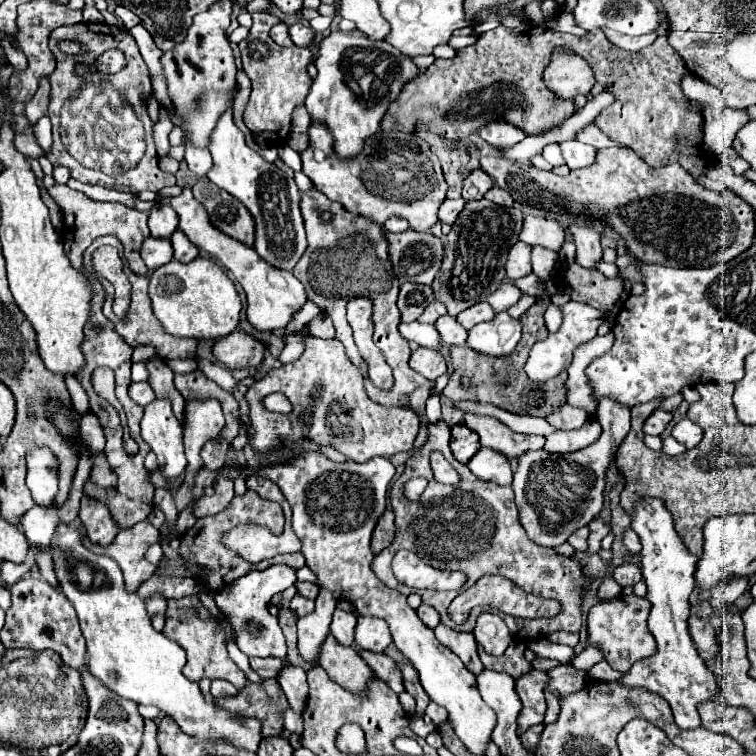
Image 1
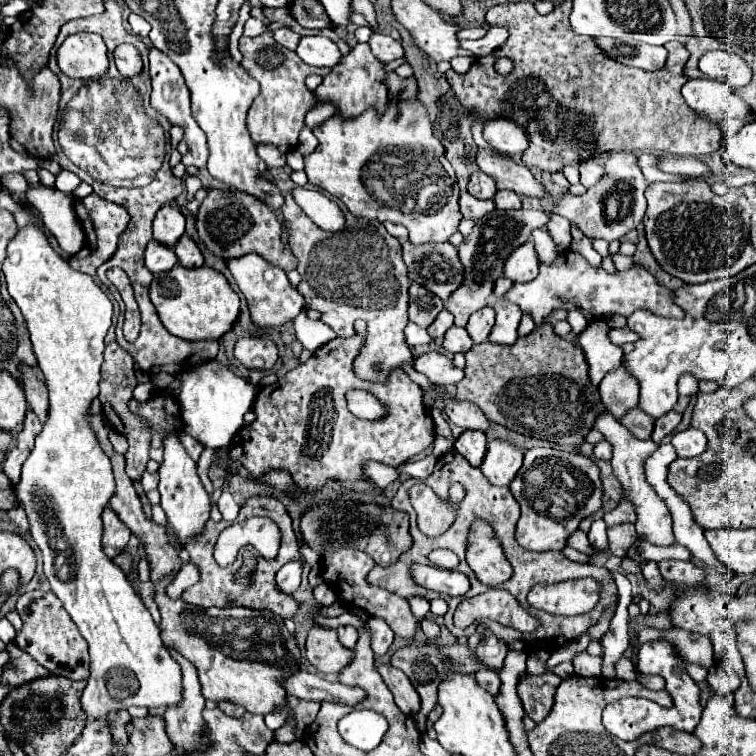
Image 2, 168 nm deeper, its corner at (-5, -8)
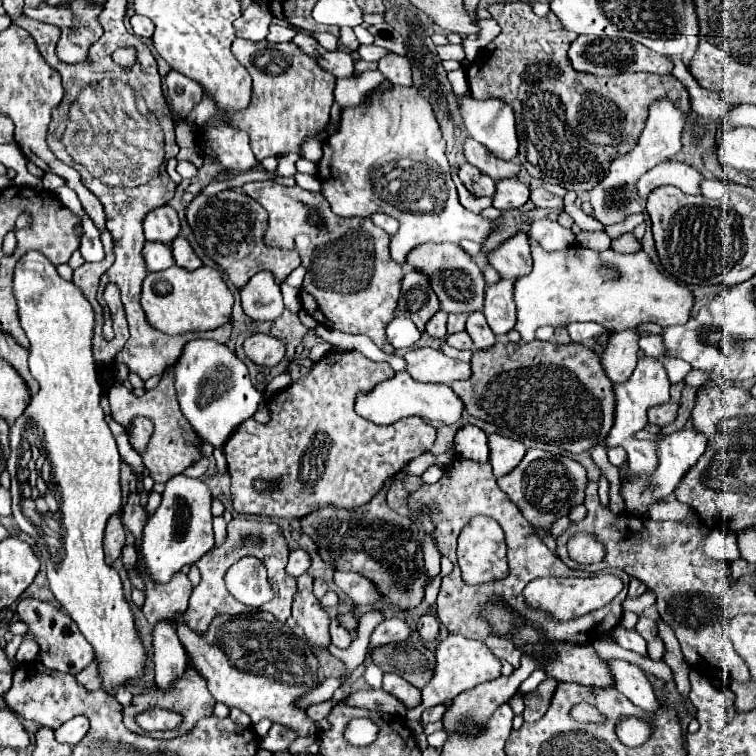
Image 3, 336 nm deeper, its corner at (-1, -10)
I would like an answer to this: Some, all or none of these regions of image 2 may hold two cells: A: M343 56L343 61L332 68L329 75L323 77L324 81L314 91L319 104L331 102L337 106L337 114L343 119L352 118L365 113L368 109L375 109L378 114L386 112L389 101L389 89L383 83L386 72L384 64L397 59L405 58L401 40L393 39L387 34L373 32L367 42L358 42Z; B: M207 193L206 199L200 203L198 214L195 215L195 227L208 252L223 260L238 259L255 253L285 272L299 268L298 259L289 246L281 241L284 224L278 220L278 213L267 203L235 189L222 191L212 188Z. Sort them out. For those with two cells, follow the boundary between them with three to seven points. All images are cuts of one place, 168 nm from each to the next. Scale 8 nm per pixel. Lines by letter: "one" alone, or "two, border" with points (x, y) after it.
A: two, border (367, 42), (371, 53), (383, 64)
B: one

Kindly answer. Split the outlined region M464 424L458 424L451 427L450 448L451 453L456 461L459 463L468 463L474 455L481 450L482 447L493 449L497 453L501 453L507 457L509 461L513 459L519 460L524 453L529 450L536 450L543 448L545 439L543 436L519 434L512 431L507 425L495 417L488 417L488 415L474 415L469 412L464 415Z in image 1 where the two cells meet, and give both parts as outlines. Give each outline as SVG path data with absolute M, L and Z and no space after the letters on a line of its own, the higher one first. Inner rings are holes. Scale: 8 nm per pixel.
M467 412L464 417L464 424L477 433L482 447L501 453L509 461L519 460L529 450L543 448L543 436L519 434L493 416Z
M458 424L451 427L450 448L454 459L466 464L482 446L477 433L465 424Z

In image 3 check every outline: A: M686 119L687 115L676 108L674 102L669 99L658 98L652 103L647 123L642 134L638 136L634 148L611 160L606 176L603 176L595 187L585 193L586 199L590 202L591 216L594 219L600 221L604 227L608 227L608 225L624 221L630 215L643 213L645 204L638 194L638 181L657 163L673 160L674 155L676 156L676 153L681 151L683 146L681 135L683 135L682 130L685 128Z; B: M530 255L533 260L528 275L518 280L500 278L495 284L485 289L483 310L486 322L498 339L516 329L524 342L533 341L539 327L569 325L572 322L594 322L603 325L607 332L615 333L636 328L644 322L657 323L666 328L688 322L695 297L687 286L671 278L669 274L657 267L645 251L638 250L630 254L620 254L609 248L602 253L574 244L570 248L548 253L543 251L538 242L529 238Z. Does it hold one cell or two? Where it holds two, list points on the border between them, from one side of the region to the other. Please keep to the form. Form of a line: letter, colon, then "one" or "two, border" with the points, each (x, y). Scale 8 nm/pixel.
A: one
B: two, border (515, 280), (512, 288), (512, 300), (516, 309), (514, 328)

